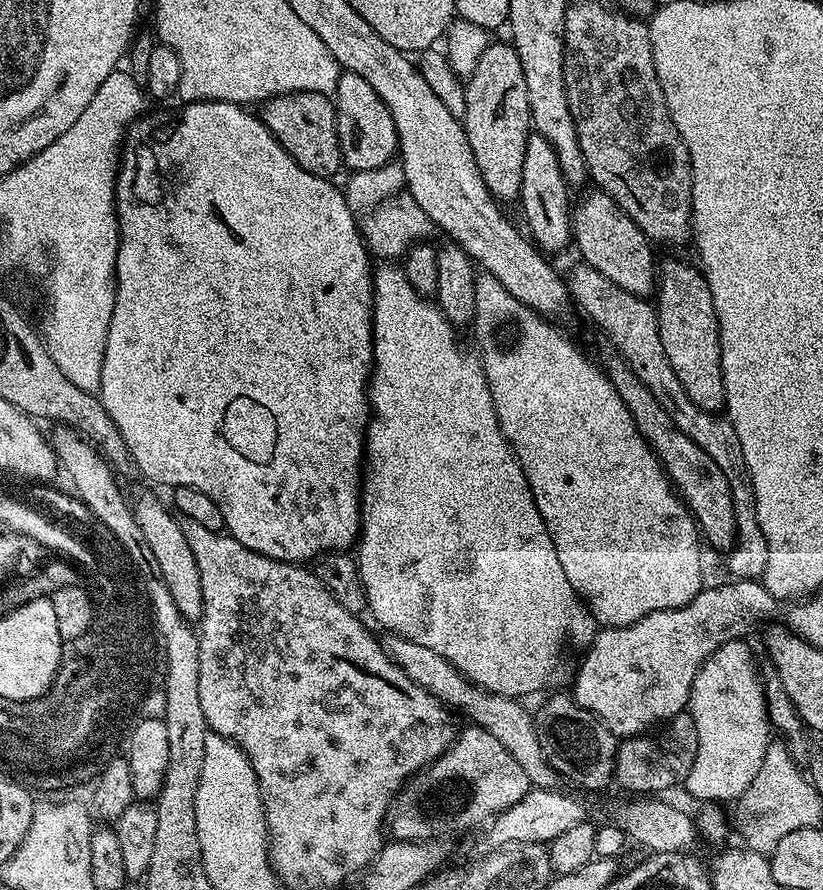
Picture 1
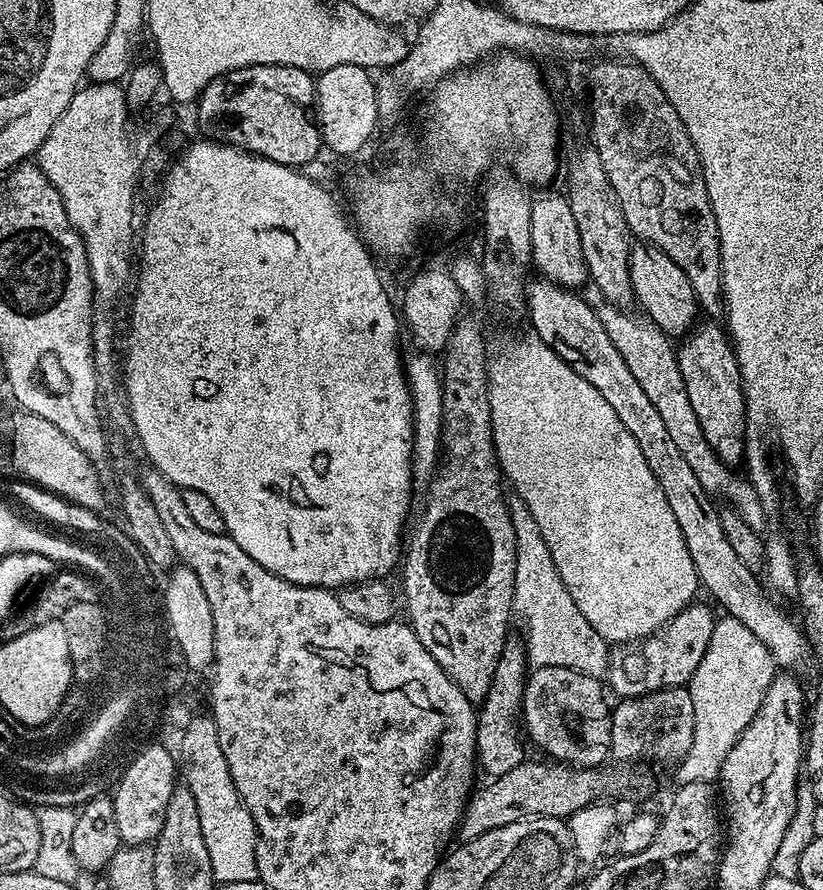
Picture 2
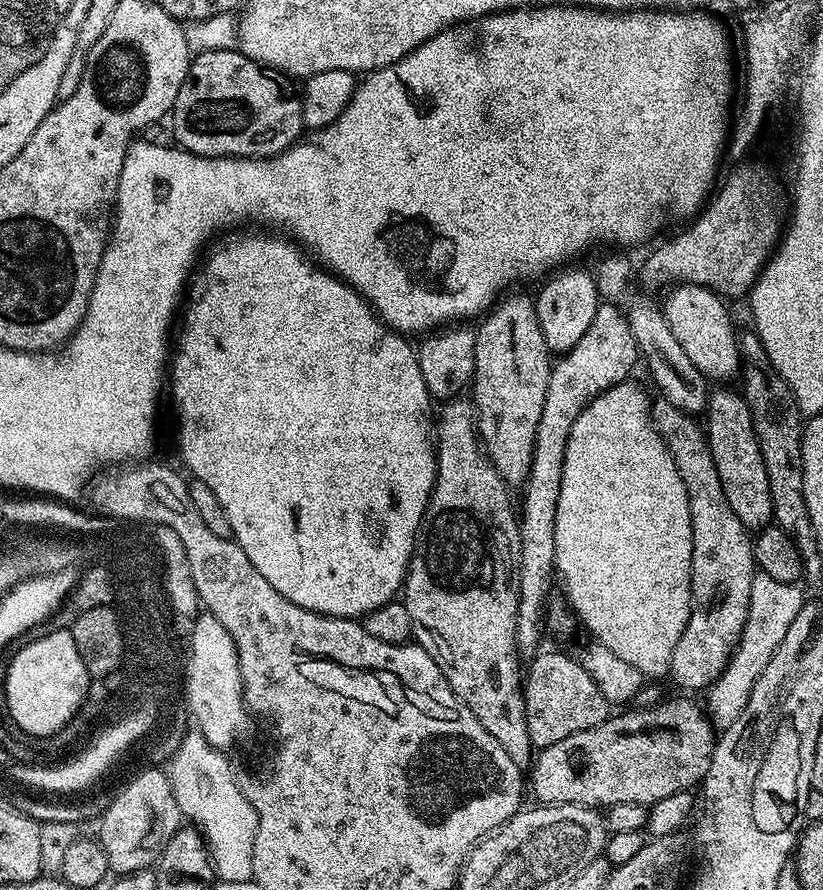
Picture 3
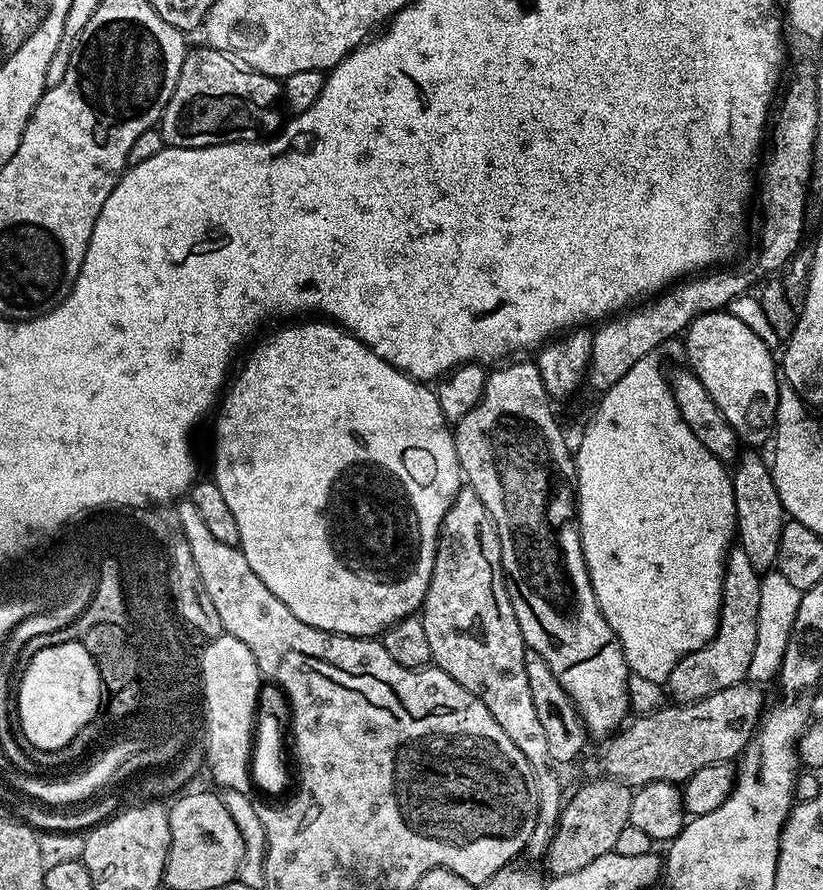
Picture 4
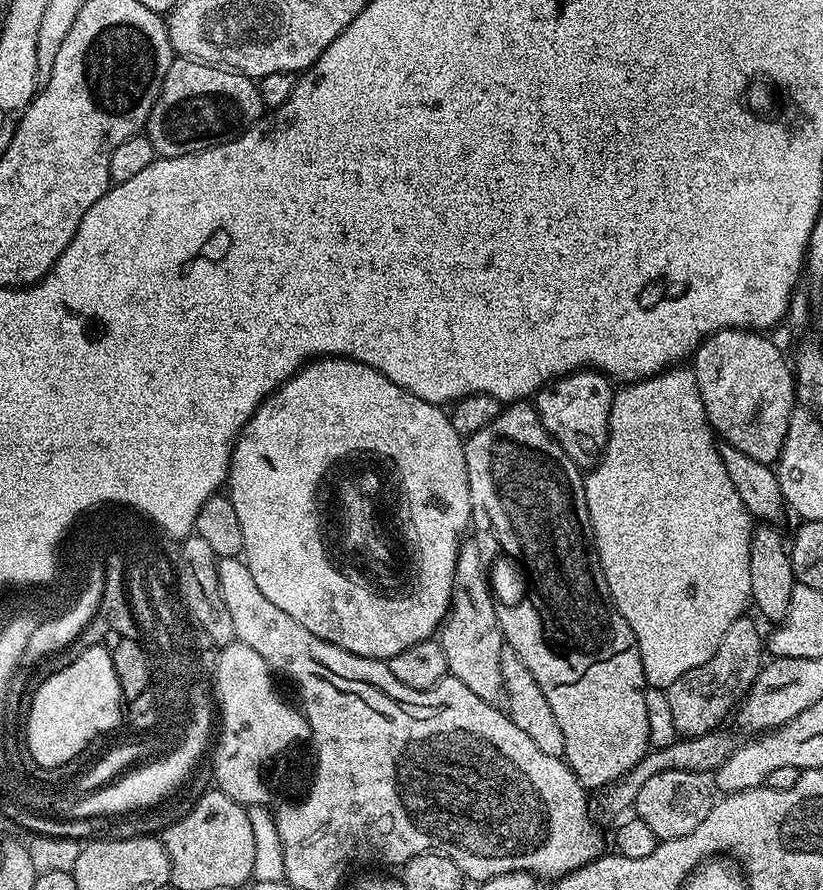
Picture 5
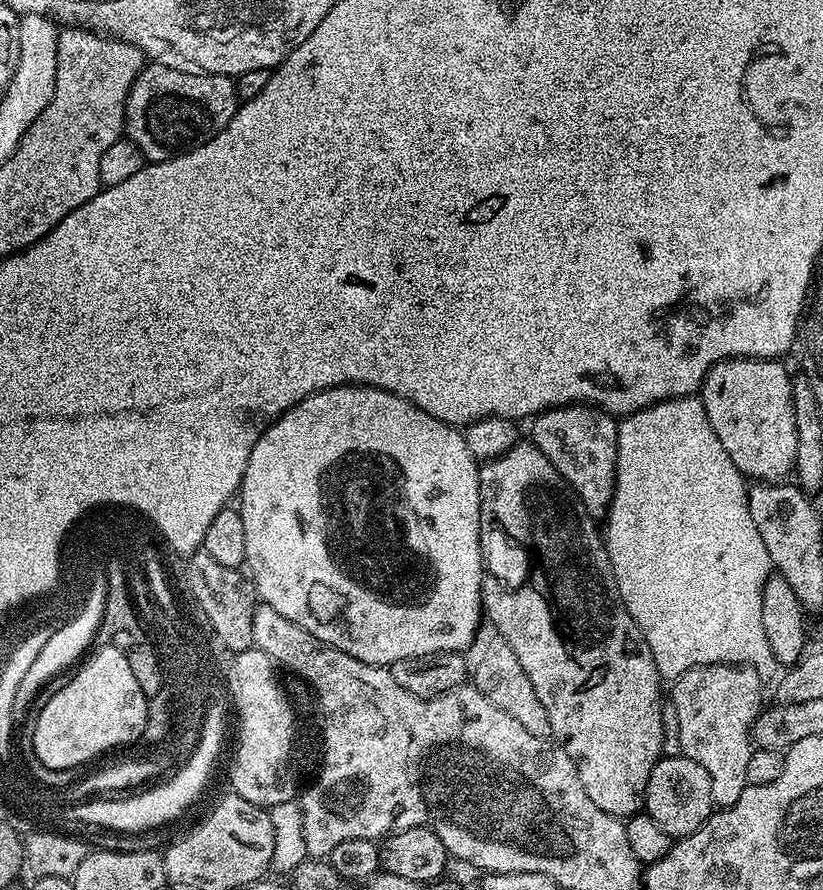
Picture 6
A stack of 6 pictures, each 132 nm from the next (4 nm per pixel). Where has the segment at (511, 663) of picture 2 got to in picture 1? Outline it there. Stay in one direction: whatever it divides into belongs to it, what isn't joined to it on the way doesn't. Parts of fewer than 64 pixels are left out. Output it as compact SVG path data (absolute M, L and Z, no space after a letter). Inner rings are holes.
M468 726L453 740L451 746L435 762L417 772L396 793L390 809L390 836L398 840L439 840L452 838L455 832L468 832L471 828L487 825L499 812L514 806L530 790L526 770L514 762L506 746L485 728Z

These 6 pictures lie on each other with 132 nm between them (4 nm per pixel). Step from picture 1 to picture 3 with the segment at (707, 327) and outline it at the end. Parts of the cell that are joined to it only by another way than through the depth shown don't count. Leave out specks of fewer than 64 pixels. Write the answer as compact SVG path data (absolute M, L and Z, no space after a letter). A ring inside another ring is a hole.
M728 386L717 388L720 389L717 392L715 389L708 397L706 435L710 446L710 454L714 458L718 470L718 478L722 478L722 491L726 494L726 502L730 502L730 510L734 510L734 514L738 514L742 526L746 526L750 530L767 529L773 523L770 478L766 478L766 462L762 462L762 450L758 446L758 438L754 434L750 406L739 391L731 392Z

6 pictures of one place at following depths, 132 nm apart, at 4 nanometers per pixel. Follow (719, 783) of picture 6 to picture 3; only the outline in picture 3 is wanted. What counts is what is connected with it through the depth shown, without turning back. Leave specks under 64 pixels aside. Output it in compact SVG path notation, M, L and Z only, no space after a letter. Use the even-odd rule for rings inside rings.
M666 399L657 401L652 404L652 423L674 458L680 481L686 486L692 515L692 613L668 663L670 680L680 688L706 690L726 670L746 626L751 583L758 571L752 553L754 540L750 529L742 526L738 514L726 502L722 478L718 478L705 429L696 425L697 417L678 410Z

